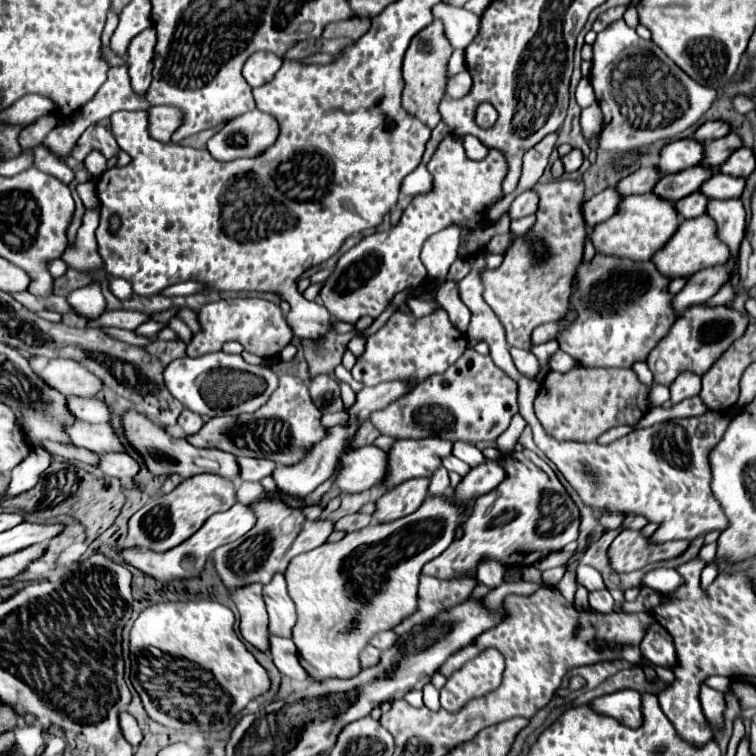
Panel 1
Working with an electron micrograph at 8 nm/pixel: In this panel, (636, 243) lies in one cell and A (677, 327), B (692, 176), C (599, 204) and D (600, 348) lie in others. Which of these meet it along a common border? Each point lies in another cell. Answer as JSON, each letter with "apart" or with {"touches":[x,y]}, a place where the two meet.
{"A":"apart","B":{"touches":[662,198]},"C":{"touches":[607,218]},"D":{"touches":[623,258]}}

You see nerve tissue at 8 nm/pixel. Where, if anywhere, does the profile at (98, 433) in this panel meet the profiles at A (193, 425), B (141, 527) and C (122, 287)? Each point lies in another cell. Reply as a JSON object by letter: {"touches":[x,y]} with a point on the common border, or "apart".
{"A":"apart","B":"apart","C":"apart"}

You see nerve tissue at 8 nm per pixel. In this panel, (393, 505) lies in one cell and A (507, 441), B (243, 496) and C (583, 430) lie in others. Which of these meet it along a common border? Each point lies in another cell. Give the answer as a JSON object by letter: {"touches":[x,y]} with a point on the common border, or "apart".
{"A":"apart","B":"apart","C":"apart"}

